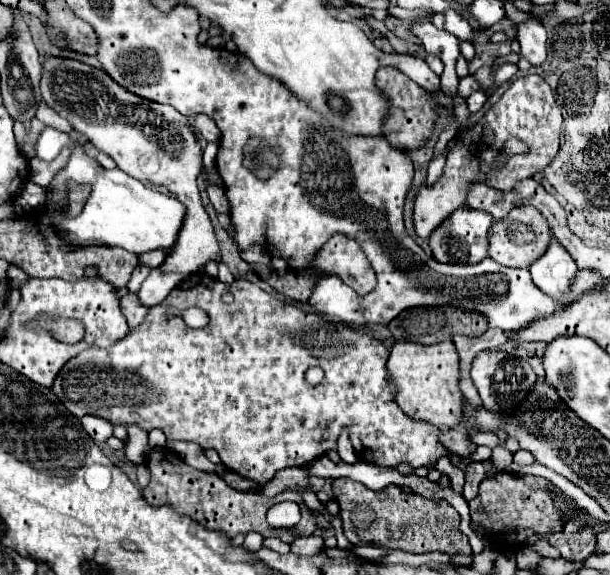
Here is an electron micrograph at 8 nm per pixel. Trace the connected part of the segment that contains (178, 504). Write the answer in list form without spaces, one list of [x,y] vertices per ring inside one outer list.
[[[153,449],[147,457],[147,467],[151,471],[151,481],[149,485],[143,489],[143,497],[153,503],[153,505],[161,505],[161,503],[171,503],[175,505],[175,509],[181,515],[189,515],[191,519],[199,521],[205,527],[211,529],[219,529],[223,533],[227,533],[229,537],[235,537],[237,533],[249,533],[249,531],[257,531],[263,537],[271,537],[277,531],[265,521],[265,513],[269,507],[273,507],[275,503],[281,503],[285,499],[295,499],[295,503],[301,507],[301,521],[291,527],[291,529],[279,529],[279,539],[285,543],[291,543],[297,535],[311,535],[315,529],[315,517],[313,513],[307,509],[307,505],[303,503],[301,495],[297,491],[283,491],[275,497],[265,497],[263,493],[251,493],[251,491],[237,491],[233,487],[229,487],[217,473],[205,473],[199,469],[191,469],[187,463],[183,463],[179,457],[175,457],[175,453],[171,453],[169,449]]]

